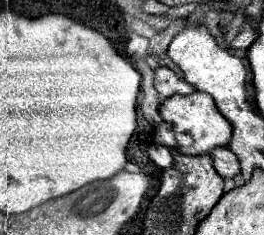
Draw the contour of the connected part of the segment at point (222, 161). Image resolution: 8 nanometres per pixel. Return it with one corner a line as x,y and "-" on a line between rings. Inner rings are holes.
218,148
210,152
212,162
216,172
222,178
234,178
236,174
240,174
240,166
238,166
238,158
234,158
234,154
228,148

